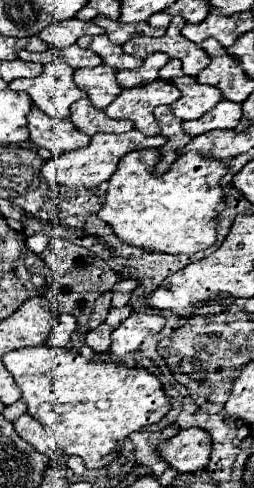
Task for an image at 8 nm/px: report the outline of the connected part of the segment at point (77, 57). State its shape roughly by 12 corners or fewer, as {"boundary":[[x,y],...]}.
{"boundary":[[77,44],[63,50],[49,48],[41,54],[29,54],[31,62],[61,62],[77,68],[95,68],[101,58]]}

